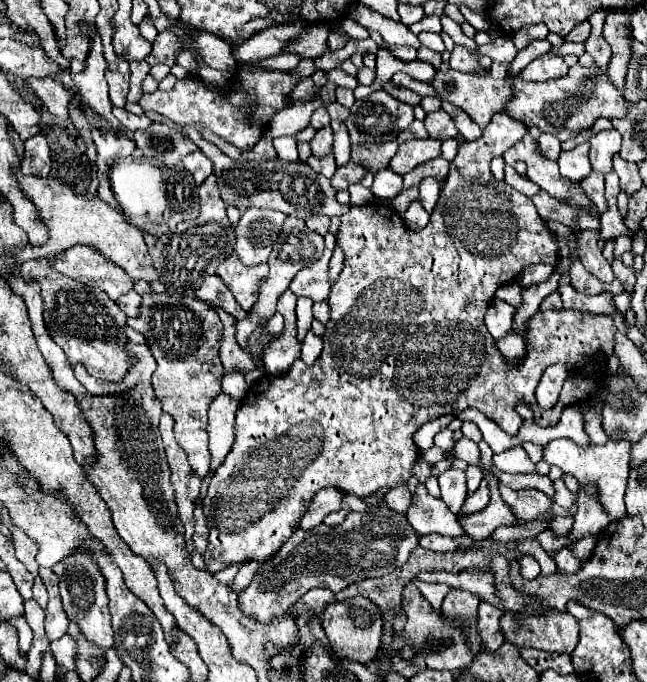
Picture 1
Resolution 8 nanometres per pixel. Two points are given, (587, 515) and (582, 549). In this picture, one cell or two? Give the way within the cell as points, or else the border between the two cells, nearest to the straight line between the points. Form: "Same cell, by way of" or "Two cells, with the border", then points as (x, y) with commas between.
Two cells, with the border (570, 547), (572, 545), (575, 545), (578, 541), (588, 538), (589, 536), (597, 536)

